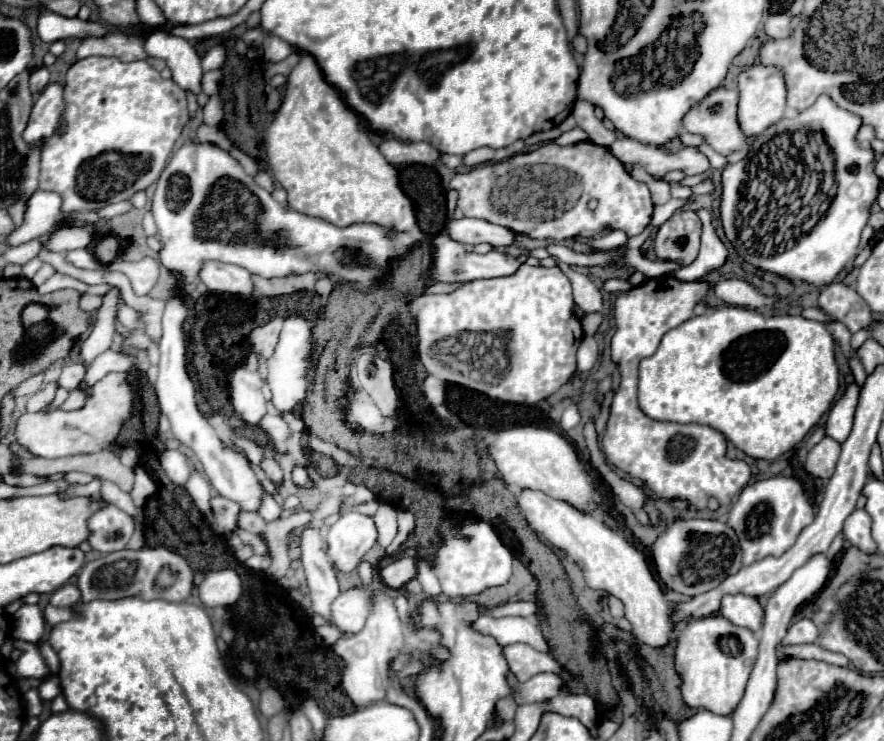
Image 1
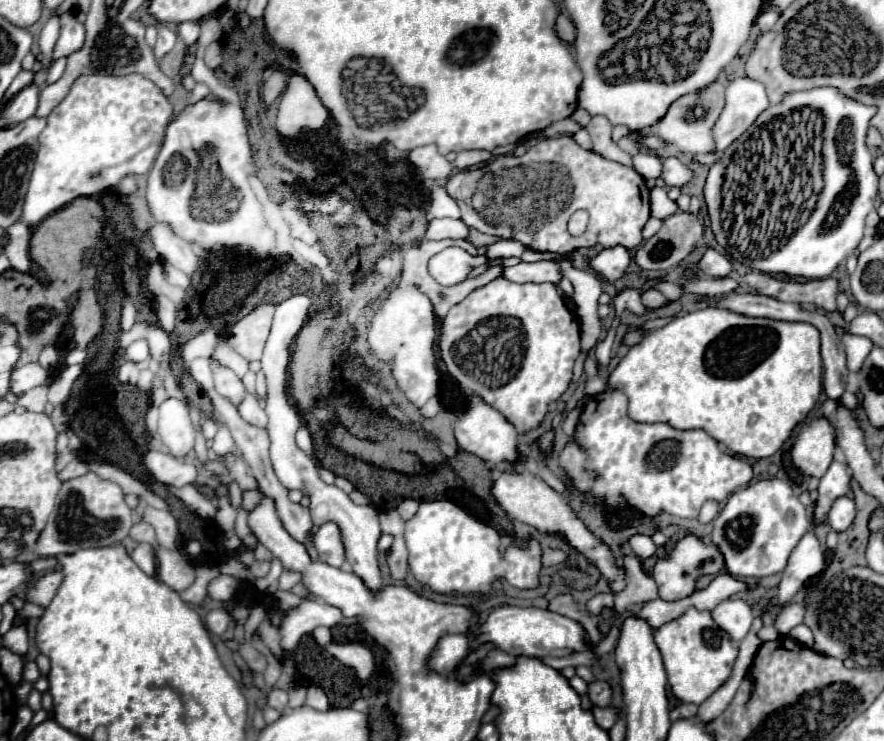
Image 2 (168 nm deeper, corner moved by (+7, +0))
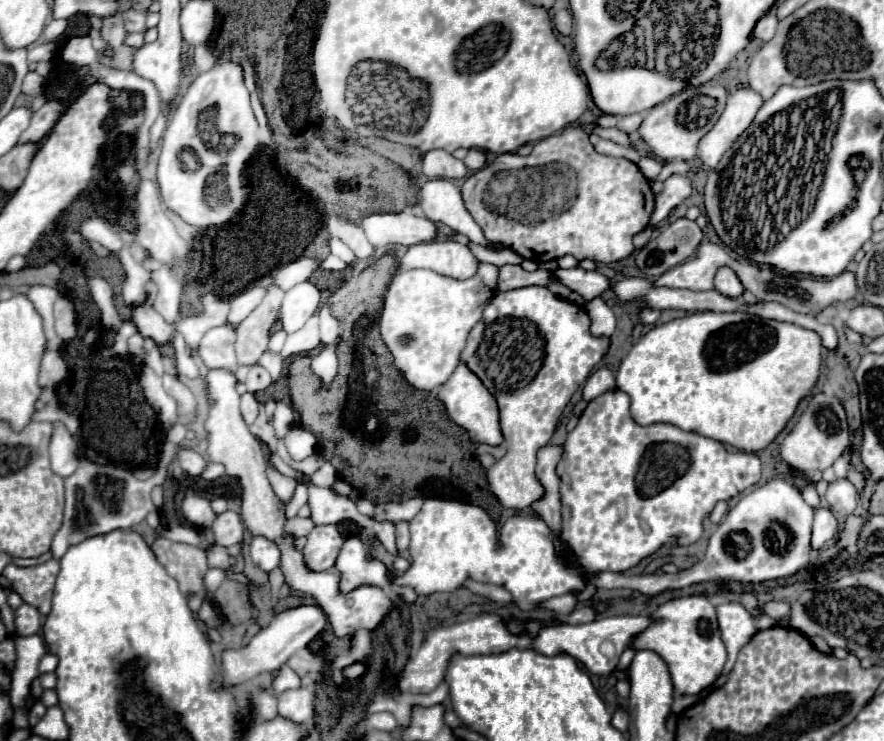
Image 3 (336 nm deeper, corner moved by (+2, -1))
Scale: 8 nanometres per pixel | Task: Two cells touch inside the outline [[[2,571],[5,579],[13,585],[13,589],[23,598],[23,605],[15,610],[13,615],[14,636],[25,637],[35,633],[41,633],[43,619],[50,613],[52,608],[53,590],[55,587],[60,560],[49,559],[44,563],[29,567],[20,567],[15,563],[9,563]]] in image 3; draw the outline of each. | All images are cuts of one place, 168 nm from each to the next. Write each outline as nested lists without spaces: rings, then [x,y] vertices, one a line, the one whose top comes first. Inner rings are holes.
[[[52,558],[33,567],[20,567],[15,563],[6,566],[2,575],[13,585],[13,589],[25,603],[33,605],[45,618],[52,608],[53,590],[60,570],[60,560]]]
[[[24,602],[13,615],[14,636],[25,637],[25,635],[41,633],[43,619],[37,608]]]

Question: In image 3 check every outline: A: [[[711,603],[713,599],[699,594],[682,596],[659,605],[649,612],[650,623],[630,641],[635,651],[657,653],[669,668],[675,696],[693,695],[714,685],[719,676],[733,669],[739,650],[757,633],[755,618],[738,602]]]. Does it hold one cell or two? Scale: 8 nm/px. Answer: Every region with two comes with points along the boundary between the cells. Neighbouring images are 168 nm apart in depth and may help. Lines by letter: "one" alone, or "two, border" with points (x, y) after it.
A: two, border (717, 603), (717, 626), (727, 653), (721, 674)

